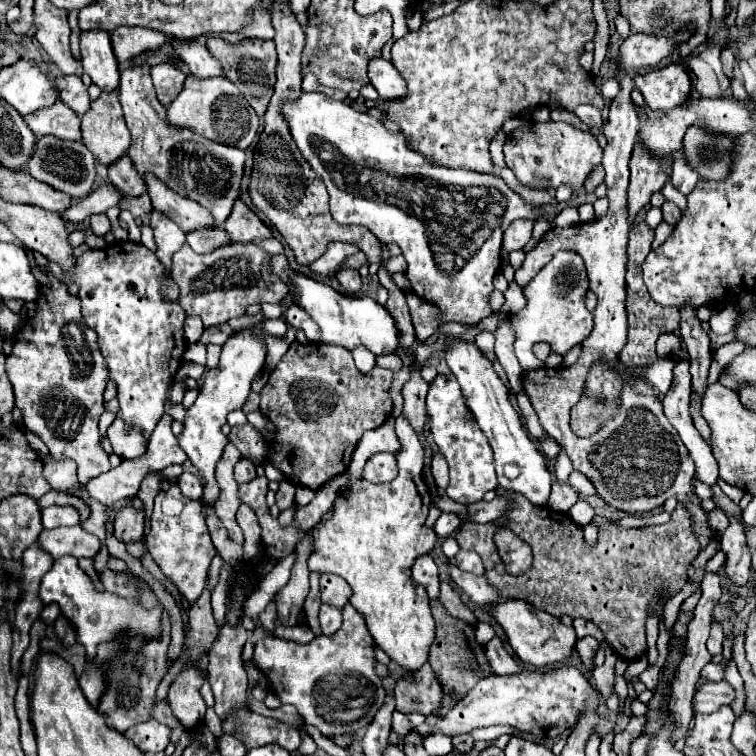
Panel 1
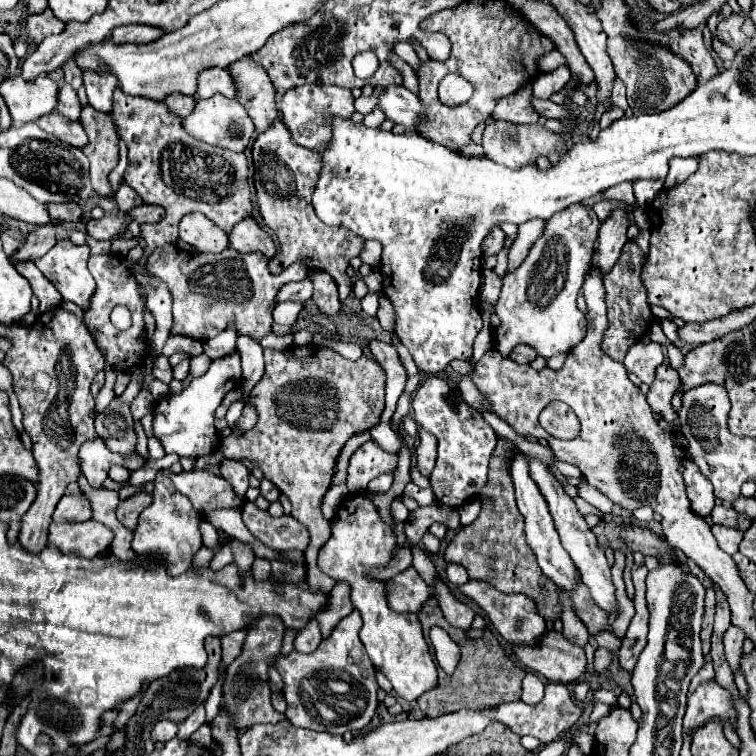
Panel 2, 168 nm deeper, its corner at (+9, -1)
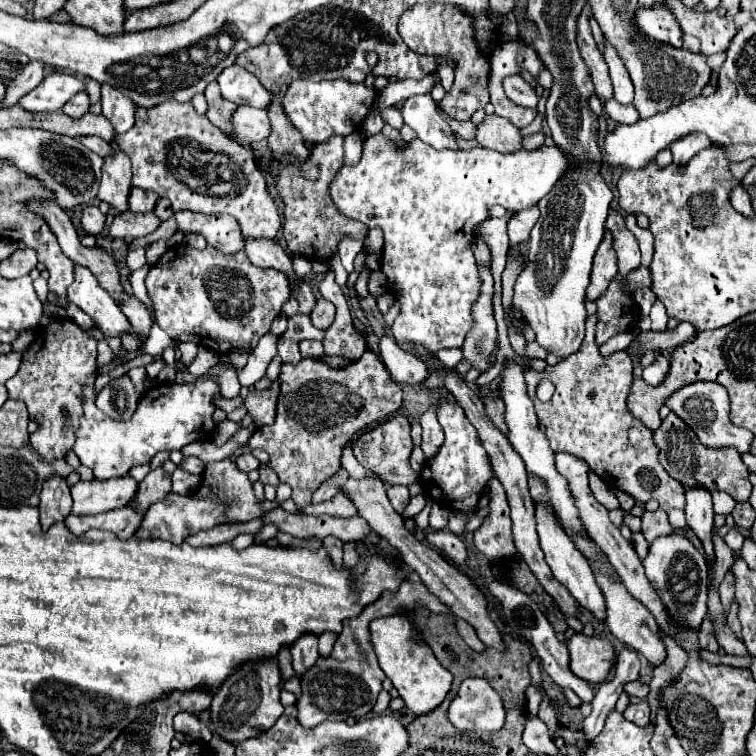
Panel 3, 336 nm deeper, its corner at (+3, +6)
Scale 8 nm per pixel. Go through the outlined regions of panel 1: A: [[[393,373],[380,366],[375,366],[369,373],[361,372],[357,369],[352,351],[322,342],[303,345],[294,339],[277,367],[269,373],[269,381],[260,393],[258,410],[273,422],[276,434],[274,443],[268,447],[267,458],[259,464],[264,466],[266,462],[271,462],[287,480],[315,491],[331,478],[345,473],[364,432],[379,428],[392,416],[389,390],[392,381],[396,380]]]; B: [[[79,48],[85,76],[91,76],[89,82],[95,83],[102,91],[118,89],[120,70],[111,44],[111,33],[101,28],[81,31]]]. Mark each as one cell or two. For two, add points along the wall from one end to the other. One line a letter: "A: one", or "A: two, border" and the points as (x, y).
A: one
B: one

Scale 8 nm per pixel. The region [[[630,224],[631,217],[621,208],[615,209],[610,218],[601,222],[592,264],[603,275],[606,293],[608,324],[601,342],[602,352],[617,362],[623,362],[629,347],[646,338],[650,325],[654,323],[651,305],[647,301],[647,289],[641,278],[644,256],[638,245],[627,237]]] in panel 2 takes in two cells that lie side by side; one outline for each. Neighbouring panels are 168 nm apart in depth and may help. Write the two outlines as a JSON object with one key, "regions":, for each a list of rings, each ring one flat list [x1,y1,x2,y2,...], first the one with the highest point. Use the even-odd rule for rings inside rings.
{"regions":[[[615,209,610,218,601,222,598,230,593,266,599,269,599,274,606,275,618,262,624,244,628,241,627,230,631,217,625,209]],[[628,240,623,246,618,262,610,273,603,276,603,286,606,293,608,324,601,342,602,352,612,360,623,362,628,348,646,338,648,329,653,322,653,315,647,301,647,289,643,285,641,272,644,264,642,250,633,240]]]}

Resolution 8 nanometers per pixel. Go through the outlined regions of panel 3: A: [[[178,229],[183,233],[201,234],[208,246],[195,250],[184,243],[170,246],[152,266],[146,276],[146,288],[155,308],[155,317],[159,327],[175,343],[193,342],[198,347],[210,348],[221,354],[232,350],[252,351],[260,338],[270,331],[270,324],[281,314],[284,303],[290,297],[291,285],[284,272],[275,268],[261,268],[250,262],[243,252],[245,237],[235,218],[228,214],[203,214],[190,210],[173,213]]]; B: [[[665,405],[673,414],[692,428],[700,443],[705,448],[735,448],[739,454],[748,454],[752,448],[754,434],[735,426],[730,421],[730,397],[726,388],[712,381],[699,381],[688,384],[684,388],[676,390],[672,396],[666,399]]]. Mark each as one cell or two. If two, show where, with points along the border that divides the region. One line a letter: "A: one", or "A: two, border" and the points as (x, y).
A: two, border (208, 245), (215, 247), (223, 253), (242, 250)
B: one

